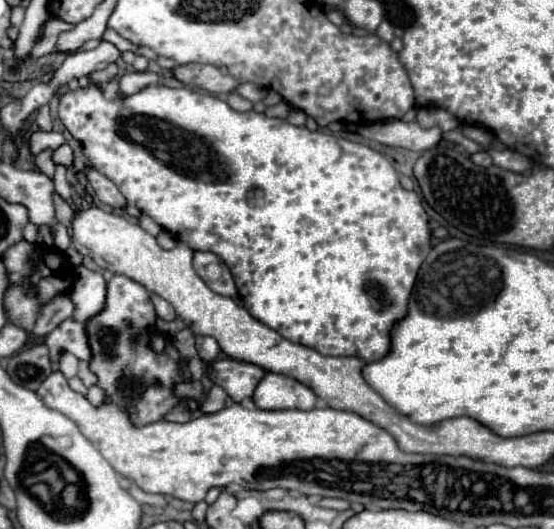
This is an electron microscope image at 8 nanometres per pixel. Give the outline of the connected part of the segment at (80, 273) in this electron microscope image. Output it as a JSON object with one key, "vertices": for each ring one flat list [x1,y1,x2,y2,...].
{"vertices":[[78,267,74,289,72,289,70,297,76,305,74,319,80,323,86,323,90,317,100,313,104,307,104,299,106,299,104,277,96,271,86,269,86,267]]}

